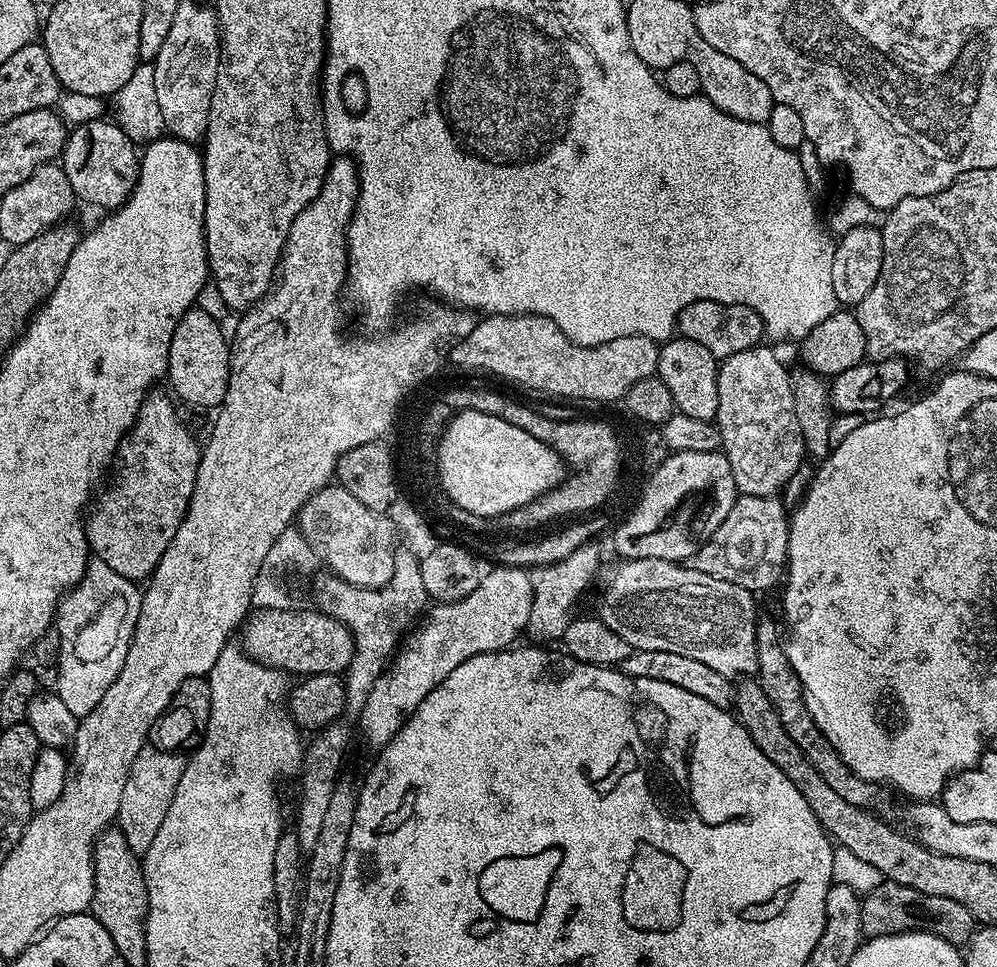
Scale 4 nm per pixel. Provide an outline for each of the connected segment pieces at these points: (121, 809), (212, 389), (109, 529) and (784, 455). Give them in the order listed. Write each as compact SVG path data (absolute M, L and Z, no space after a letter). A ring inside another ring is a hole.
M151 746L144 747L138 758L134 758L134 766L130 766L126 786L122 789L122 802L118 806L115 823L126 838L126 846L130 846L136 856L143 858L146 850L150 850L150 842L154 842L162 826L162 818L166 818L166 810L170 810L170 802L174 802L174 790L178 790L185 763L183 755L157 752Z
M193 306L190 311L183 315L175 327L174 337L171 338L170 350L168 351L167 383L170 382L173 395L181 402L202 408L219 407L224 400L229 386L229 370L231 368L231 345L228 338L222 332L223 325L210 317L201 308Z
M153 390L142 402L136 425L120 442L118 453L120 477L113 482L112 488L105 487L95 497L94 507L87 513L84 525L91 555L97 560L106 562L106 566L110 566L114 574L122 574L122 578L137 582L147 581L158 566L162 554L166 554L166 546L170 546L178 526L188 512L200 465L201 445L199 443L196 445L195 438L184 429L184 424L176 413L177 401L167 391L165 392Z
M757 346L750 350L742 350L742 354L728 356L719 365L718 374L718 414L715 418L715 425L720 430L720 443L726 459L730 462L730 470L734 470L734 482L736 483L737 493L745 496L774 496L777 495L792 480L792 475L800 468L800 463L806 460L804 451L804 439L802 430L798 426L798 414L794 414L794 394L792 393L792 378L789 369L784 369L784 364L765 346Z

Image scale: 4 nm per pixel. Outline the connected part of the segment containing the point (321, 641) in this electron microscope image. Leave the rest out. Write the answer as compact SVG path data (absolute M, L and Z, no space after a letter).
M292 607L261 608L245 619L242 647L250 659L268 668L278 668L285 674L297 672L300 678L327 672L347 673L356 650L352 631L325 612L303 612L300 608Z

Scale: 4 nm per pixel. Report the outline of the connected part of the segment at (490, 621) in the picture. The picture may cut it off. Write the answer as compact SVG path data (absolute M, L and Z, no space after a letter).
M492 566L489 572L487 569L478 586L474 586L466 598L437 603L436 609L427 613L428 621L424 625L421 623L401 643L394 659L374 682L364 709L358 713L360 728L373 744L373 749L379 750L389 744L414 710L422 706L426 694L430 694L450 670L462 666L466 658L511 649L516 642L512 640L525 635L531 605L532 587L528 572L523 567L501 566Z

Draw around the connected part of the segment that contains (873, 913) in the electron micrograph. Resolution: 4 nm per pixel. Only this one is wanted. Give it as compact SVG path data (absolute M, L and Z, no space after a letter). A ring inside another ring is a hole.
M885 882L873 892L863 897L860 905L862 926L869 937L889 936L895 932L923 930L941 936L951 944L967 945L974 931L974 921L970 910L962 906L962 902L954 902L954 898L938 898L927 896L910 886Z

